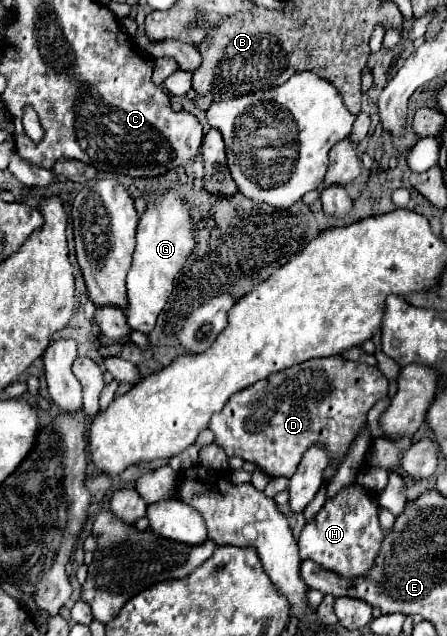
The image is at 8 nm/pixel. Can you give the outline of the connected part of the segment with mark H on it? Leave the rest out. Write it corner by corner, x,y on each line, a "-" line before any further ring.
348,485
340,489
334,497
328,497
316,517
304,525
298,537
300,557
312,559
320,567
334,571
336,575
346,579
366,577
376,565
376,557
386,537
386,531
378,521
378,511
380,505
376,493
360,485

